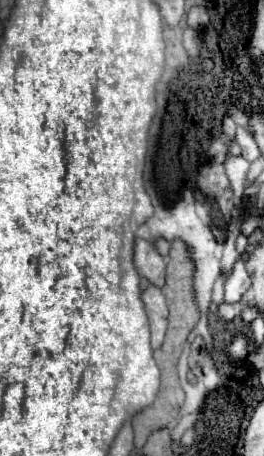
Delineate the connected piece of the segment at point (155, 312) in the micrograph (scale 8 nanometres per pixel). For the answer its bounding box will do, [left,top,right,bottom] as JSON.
[142,285,168,349]

